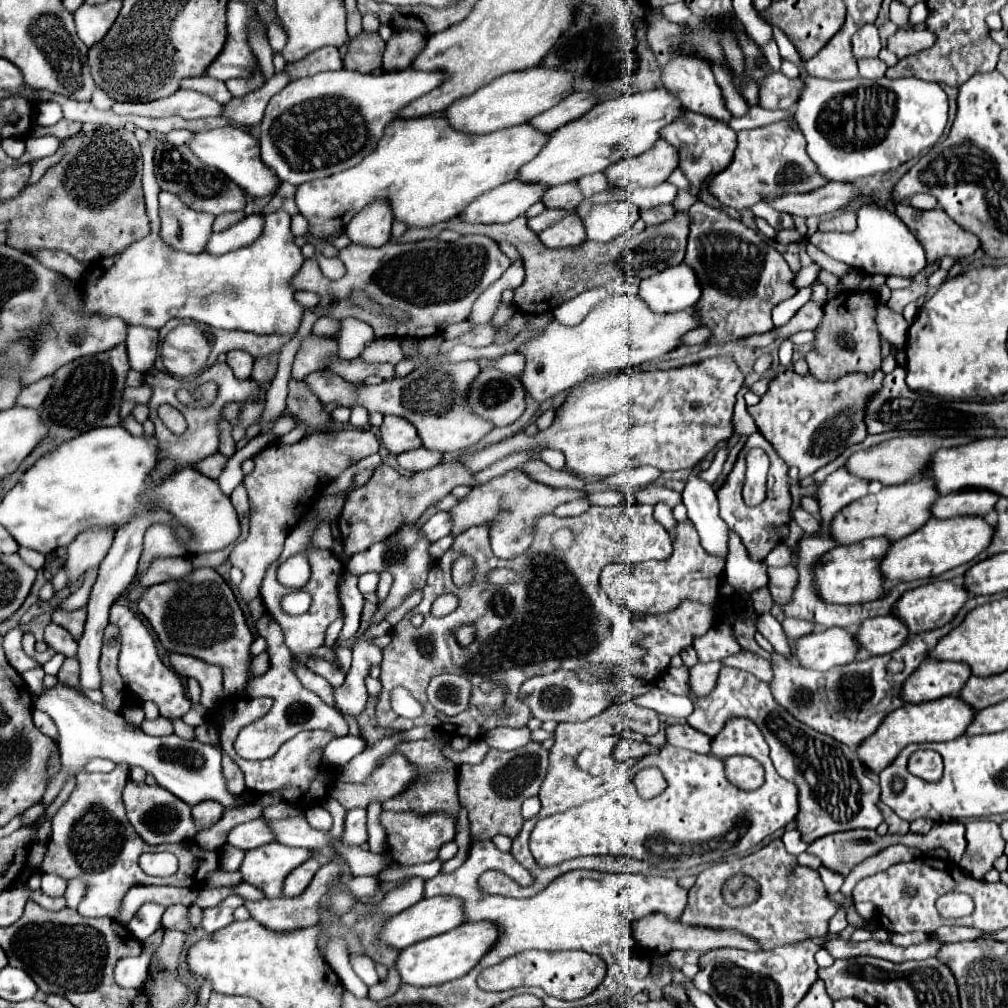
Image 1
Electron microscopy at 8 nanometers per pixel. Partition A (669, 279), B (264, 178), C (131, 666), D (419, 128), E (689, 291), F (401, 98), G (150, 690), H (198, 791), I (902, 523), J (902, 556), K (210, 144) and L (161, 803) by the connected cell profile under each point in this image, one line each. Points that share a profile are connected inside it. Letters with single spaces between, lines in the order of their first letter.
A E
B K
C G
D
F
H
I
J
L

